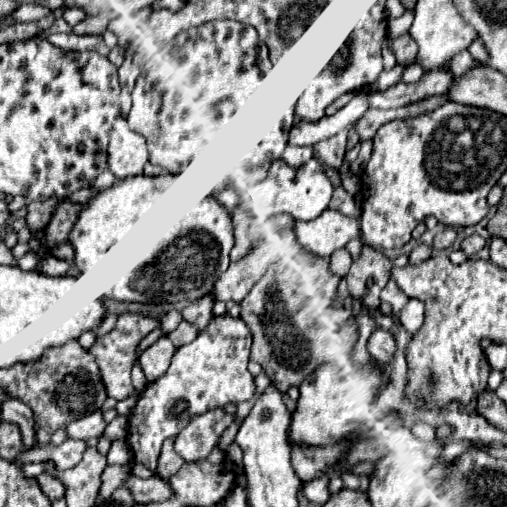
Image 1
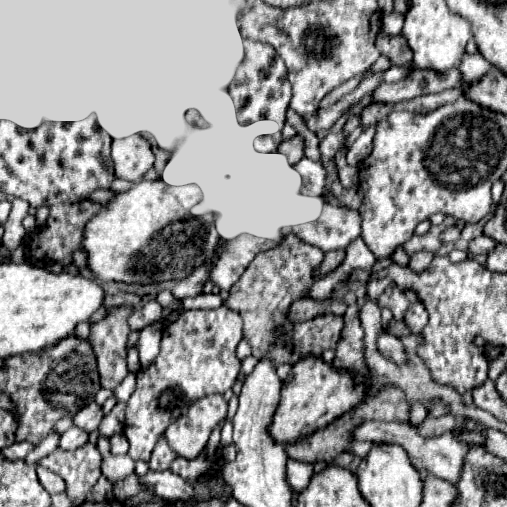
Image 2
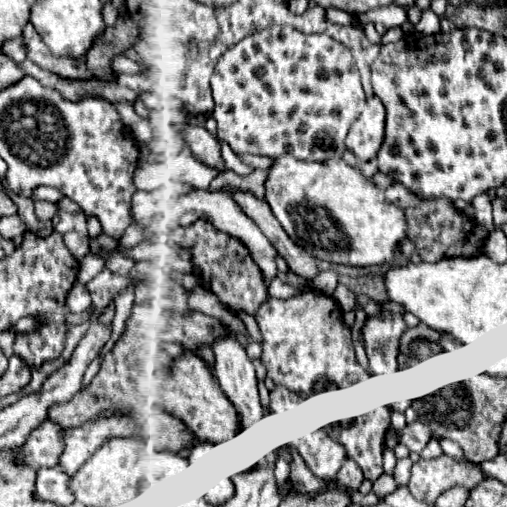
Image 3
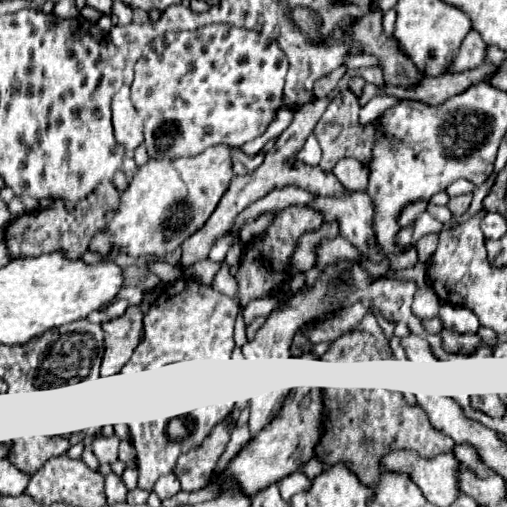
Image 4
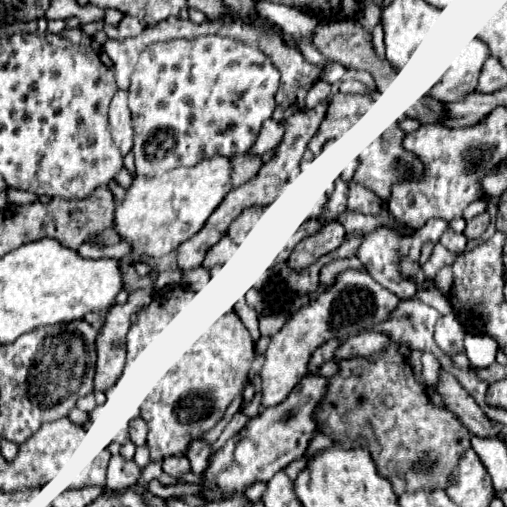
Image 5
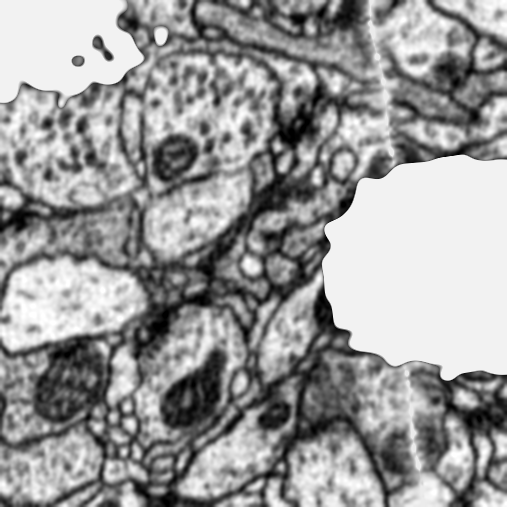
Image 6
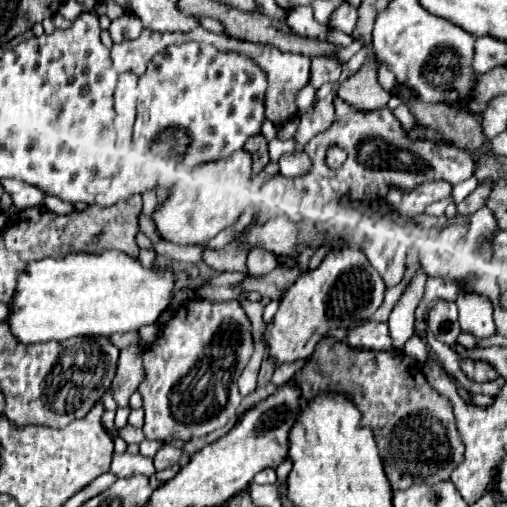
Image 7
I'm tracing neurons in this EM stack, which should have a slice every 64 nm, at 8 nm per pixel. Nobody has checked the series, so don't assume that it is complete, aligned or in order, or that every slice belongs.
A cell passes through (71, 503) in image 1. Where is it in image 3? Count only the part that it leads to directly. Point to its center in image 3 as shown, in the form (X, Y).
(428, 479)

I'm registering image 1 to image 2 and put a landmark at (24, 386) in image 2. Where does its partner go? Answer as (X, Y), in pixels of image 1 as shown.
(31, 395)

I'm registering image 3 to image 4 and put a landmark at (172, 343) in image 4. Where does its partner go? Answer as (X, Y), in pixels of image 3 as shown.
(325, 353)

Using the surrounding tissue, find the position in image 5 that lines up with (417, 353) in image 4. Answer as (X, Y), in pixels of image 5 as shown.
(438, 385)

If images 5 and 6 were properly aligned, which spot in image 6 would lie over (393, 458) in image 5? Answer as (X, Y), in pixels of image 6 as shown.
(378, 450)

